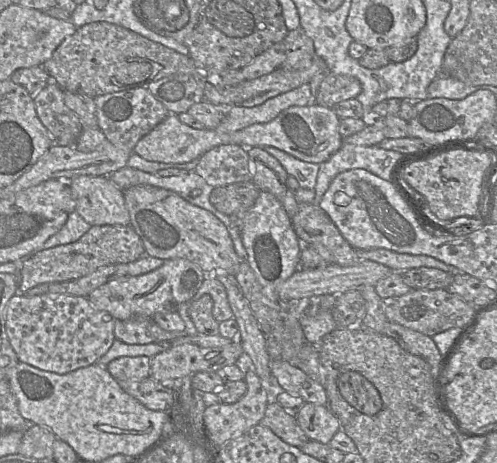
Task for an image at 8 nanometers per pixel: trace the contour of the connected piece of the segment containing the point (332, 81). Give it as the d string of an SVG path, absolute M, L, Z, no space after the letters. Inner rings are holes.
M327 72L313 102L333 108L344 100L356 98L361 90L362 86L358 79L352 76Z

